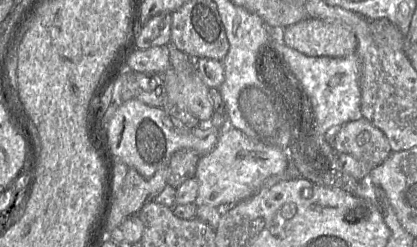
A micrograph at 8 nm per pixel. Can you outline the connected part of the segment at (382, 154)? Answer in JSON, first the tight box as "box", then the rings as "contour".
{"box":[330,117,392,165],"contour":[[[364,117],[349,121],[332,131],[330,140],[338,154],[350,154],[374,165],[383,163],[392,153],[385,134]]]}

